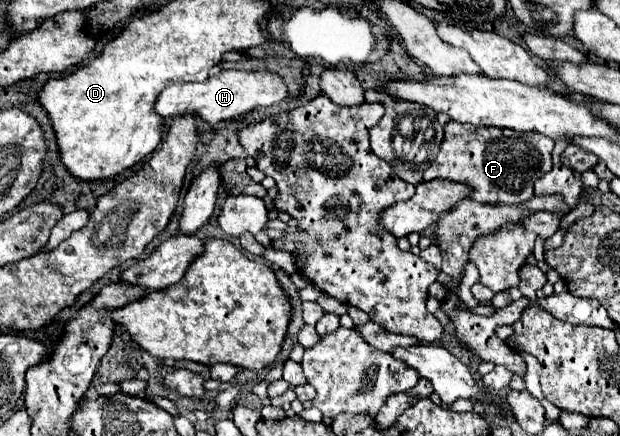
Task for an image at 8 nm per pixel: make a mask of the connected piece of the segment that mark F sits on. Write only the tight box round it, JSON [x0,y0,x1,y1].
[424,122,554,204]

